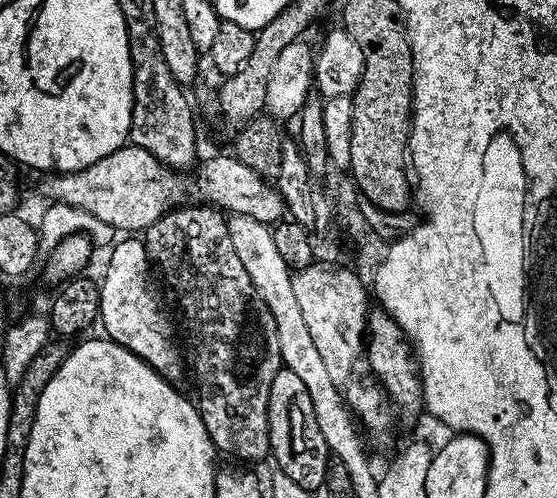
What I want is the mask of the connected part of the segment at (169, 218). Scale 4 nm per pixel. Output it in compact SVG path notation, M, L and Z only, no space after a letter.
M186 203L176 209L169 210L164 213L161 218L148 229L144 230L143 240L145 249L149 252L149 260L154 266L161 268L161 273L165 276L167 284L173 288L173 293L177 296L177 305L181 308L181 317L185 320L185 329L189 332L189 349L187 345L187 369L193 373L193 381L197 384L197 397L195 396L195 404L201 414L203 423L207 427L207 435L213 441L214 450L218 454L226 453L226 458L232 459L237 463L249 463L245 461L261 461L264 457L270 456L269 452L269 424L267 423L267 395L271 387L271 379L275 379L275 375L283 367L281 364L281 352L279 351L279 339L277 337L261 337L261 339L243 339L243 317L245 317L245 309L249 307L241 307L241 305L249 305L245 303L247 297L254 297L257 294L255 287L251 283L251 275L247 275L247 267L243 267L243 259L239 259L239 255L235 255L235 247L231 244L231 235L229 234L229 222L226 214L222 210L204 203Z

